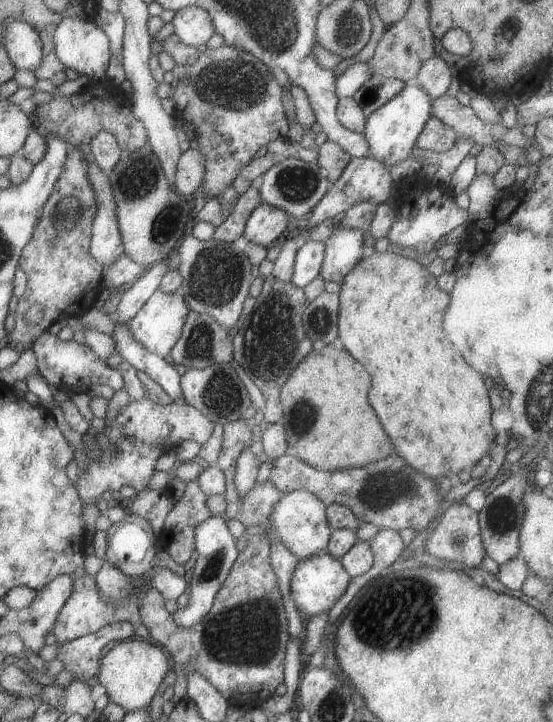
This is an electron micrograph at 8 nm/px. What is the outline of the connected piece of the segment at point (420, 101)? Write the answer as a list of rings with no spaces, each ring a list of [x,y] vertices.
[[[411,81],[402,88],[402,94],[369,116],[365,133],[375,159],[381,160],[392,169],[411,156],[412,148],[417,144],[426,122],[432,117],[432,100],[424,88],[418,86],[416,81]]]

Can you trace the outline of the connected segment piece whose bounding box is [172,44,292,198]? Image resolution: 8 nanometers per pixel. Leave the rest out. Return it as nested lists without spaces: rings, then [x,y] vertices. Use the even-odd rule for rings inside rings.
[[[223,44],[217,49],[206,49],[200,60],[193,65],[177,65],[174,69],[176,115],[190,120],[198,130],[200,149],[206,156],[208,165],[207,179],[204,186],[208,198],[221,198],[226,190],[234,184],[240,172],[248,166],[262,150],[268,148],[278,136],[290,141],[290,122],[288,110],[284,108],[284,86],[280,84],[275,70],[251,52]]]

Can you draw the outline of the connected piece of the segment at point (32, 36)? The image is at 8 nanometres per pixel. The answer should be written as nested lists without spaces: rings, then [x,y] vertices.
[[[26,20],[6,21],[6,48],[20,70],[36,72],[46,58],[44,38]]]

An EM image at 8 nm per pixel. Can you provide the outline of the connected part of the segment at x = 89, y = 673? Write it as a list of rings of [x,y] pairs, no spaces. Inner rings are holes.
[[[126,621],[116,622],[78,640],[61,643],[57,658],[64,662],[65,669],[72,672],[76,679],[82,682],[92,680],[94,684],[103,666],[102,650],[112,642],[118,644],[129,640],[128,638],[134,639],[135,636],[134,624]]]

